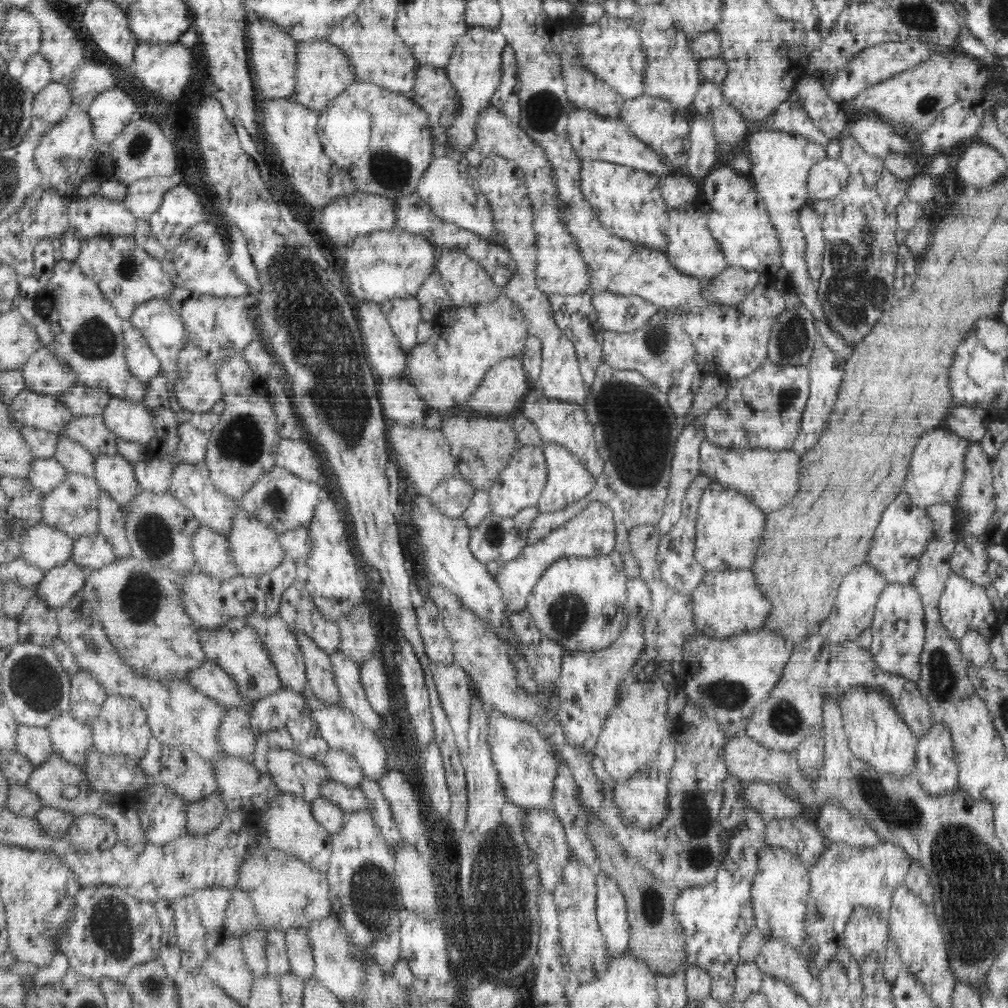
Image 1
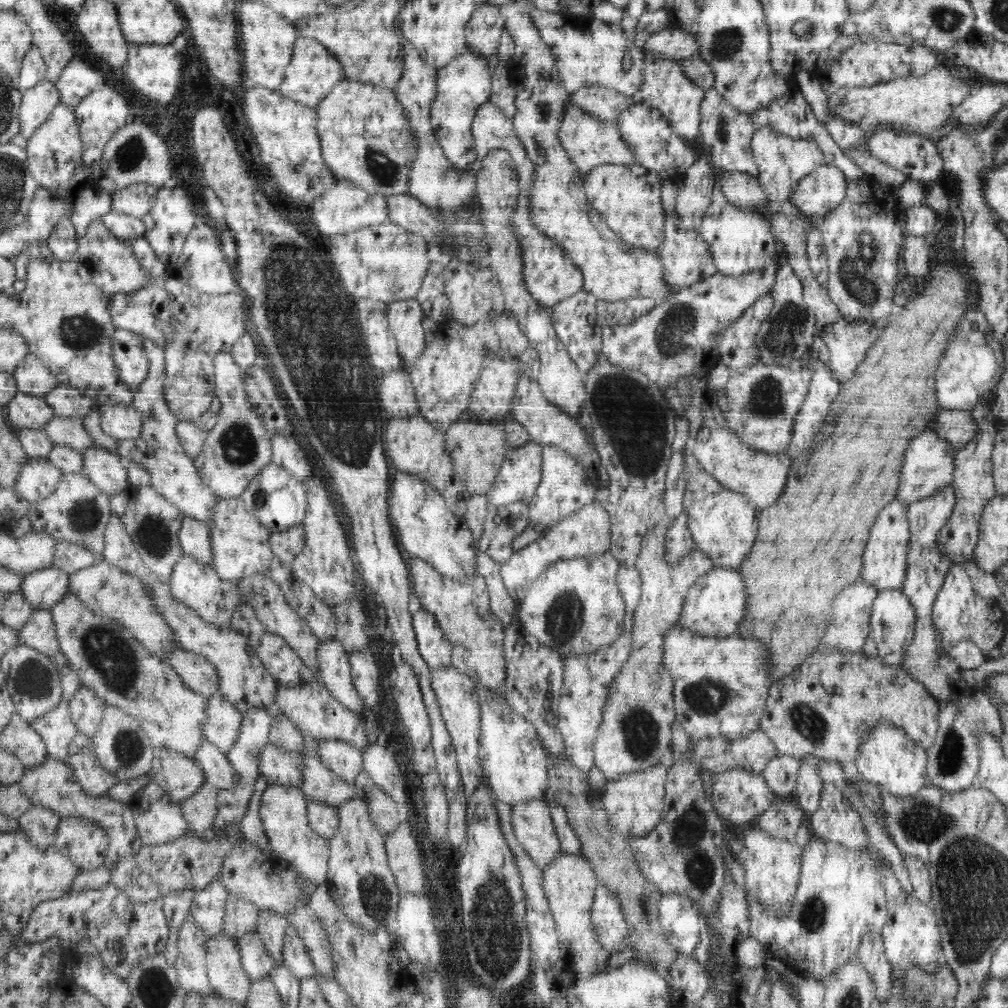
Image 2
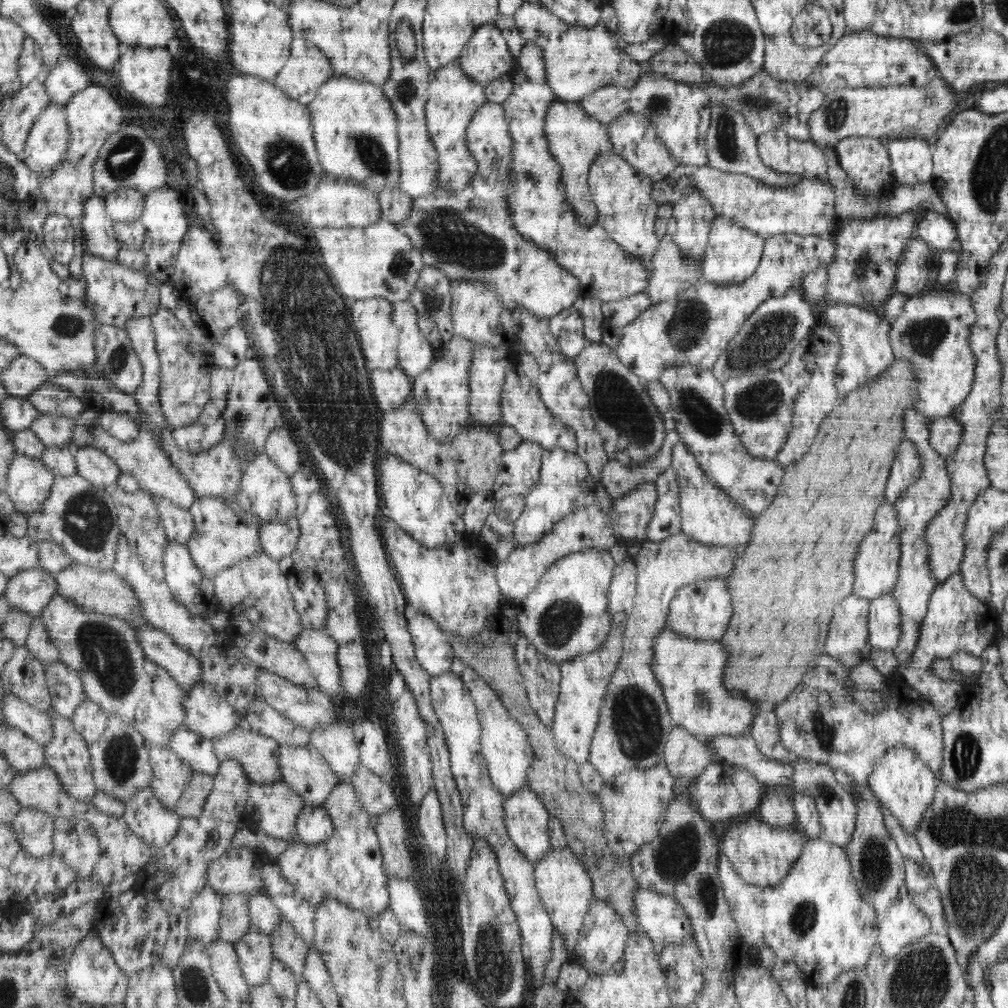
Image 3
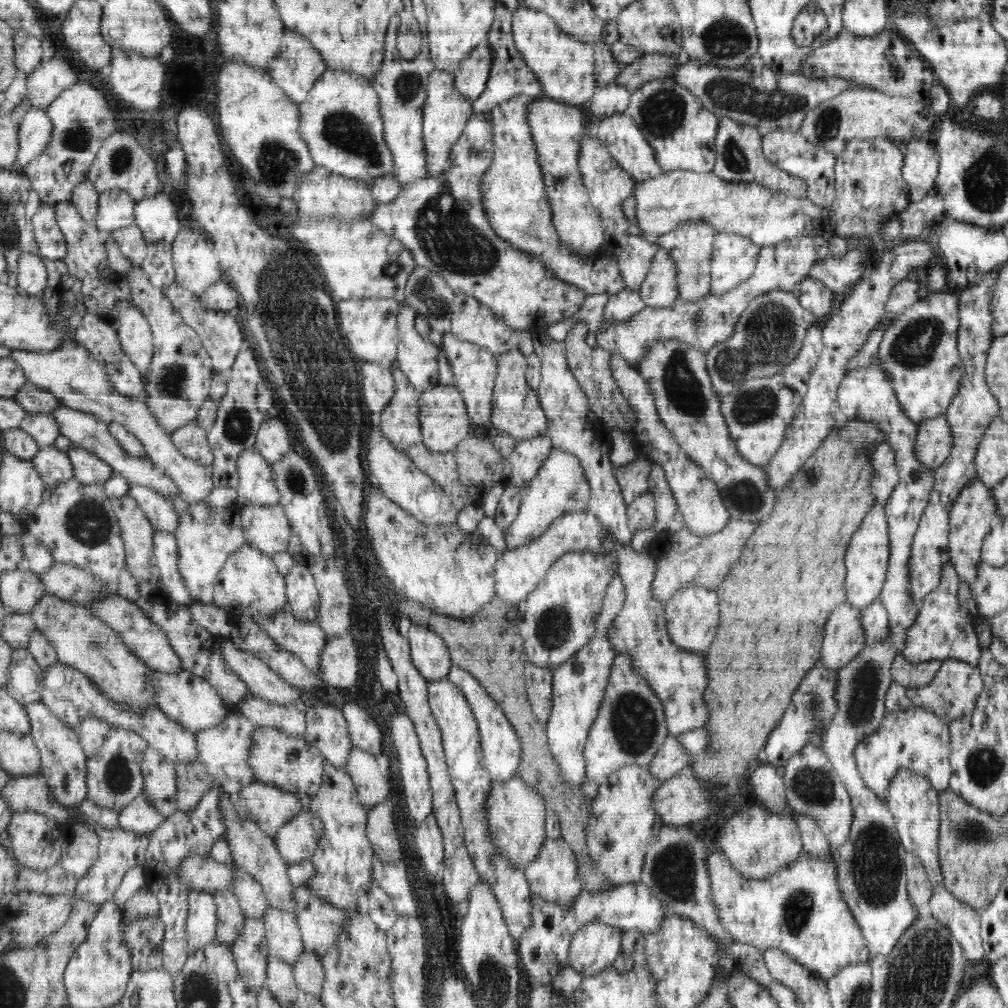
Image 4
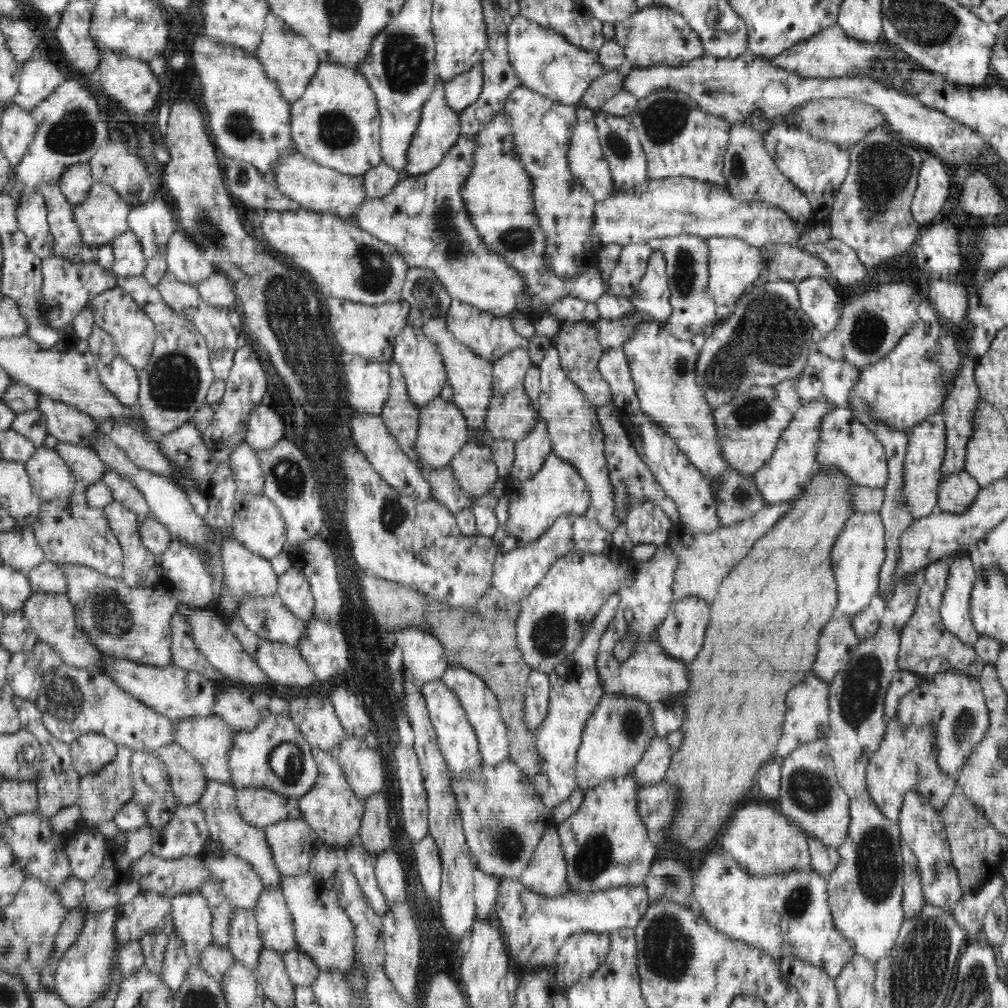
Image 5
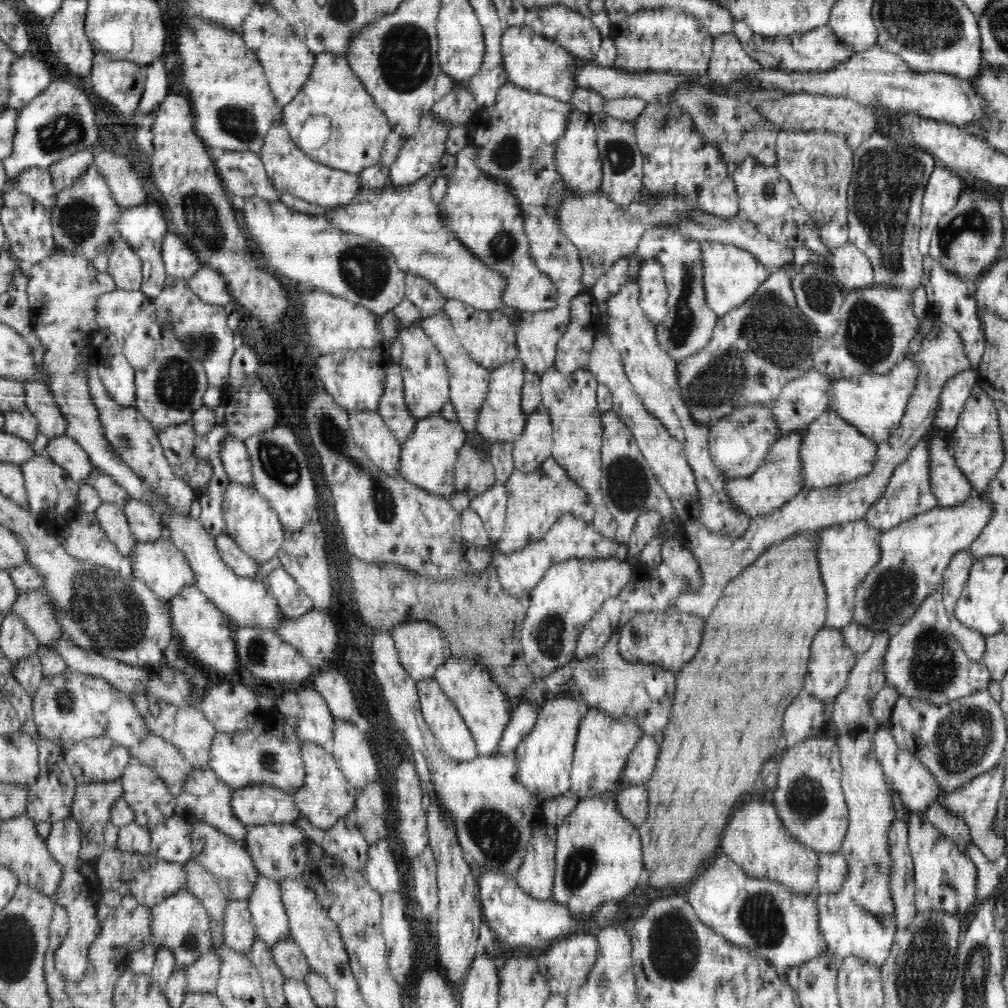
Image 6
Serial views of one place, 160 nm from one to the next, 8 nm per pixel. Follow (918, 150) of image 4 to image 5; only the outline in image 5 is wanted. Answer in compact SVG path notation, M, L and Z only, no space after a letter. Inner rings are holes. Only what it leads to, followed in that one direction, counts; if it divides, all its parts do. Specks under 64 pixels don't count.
M929 151L921 154L920 170L916 174L916 190L914 190L913 200L911 202L912 217L921 228L928 227L933 221L936 221L946 211L944 204L946 198L950 196L950 174L948 165L940 160L935 154Z

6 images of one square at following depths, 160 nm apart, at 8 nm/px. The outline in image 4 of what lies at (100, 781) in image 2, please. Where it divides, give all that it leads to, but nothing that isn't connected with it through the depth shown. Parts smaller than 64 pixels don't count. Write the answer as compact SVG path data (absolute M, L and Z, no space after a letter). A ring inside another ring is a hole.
M43 703L25 705L32 725L31 735L41 754L41 774L45 776L54 799L66 807L79 806L88 798L87 756L83 751L79 736L74 728L70 728Z

